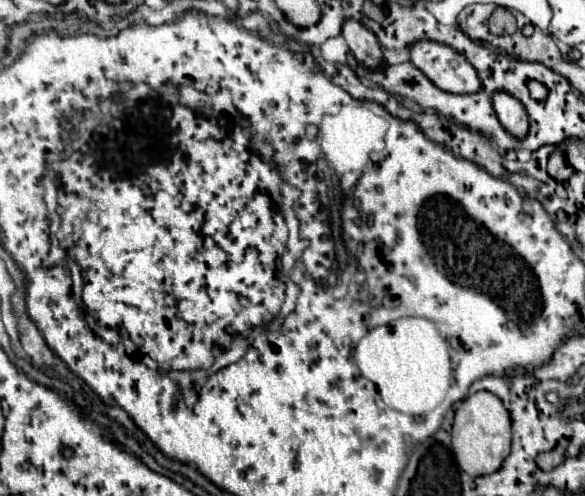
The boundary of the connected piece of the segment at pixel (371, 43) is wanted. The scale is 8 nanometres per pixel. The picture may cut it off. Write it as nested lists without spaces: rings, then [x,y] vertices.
[[[349,18],[343,22],[343,38],[351,50],[351,54],[367,68],[375,70],[379,68],[385,60],[381,54],[381,48],[377,44],[375,34],[371,34],[369,28],[365,28],[361,22]]]

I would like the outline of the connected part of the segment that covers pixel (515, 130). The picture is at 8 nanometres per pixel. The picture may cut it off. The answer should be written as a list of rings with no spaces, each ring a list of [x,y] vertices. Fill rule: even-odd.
[[[493,92],[493,108],[495,114],[499,118],[499,122],[517,138],[523,138],[523,134],[527,134],[527,112],[523,108],[523,104],[511,96],[509,92]]]

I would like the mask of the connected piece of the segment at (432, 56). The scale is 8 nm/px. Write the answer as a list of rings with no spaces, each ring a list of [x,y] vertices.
[[[419,40],[409,46],[409,58],[443,92],[471,94],[481,88],[477,72],[467,58],[441,42]]]

